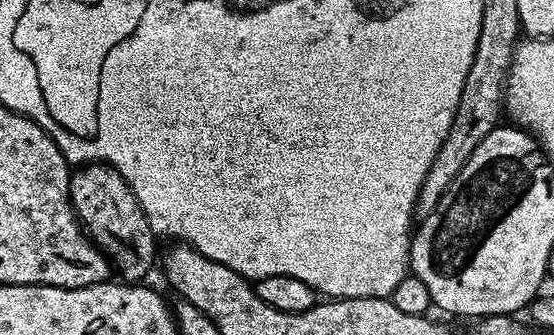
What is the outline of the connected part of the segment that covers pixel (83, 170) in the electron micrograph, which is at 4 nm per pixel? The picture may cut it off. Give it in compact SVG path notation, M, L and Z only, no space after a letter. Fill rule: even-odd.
M105 162L77 167L70 175L70 202L74 205L74 216L79 226L85 229L90 241L110 259L117 277L130 284L141 283L150 265L156 262L156 235L120 172Z

